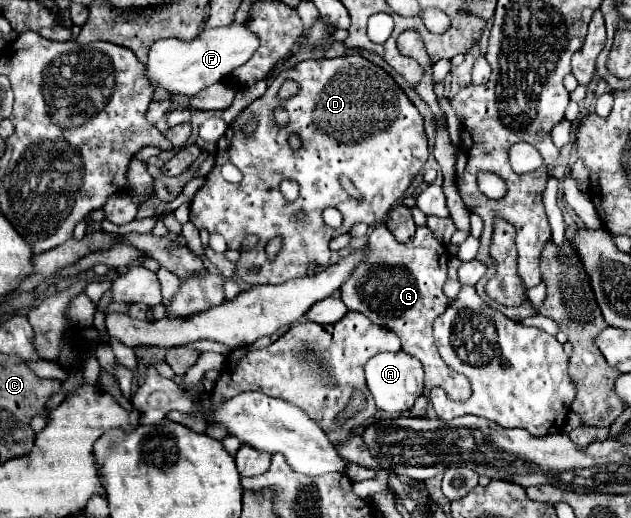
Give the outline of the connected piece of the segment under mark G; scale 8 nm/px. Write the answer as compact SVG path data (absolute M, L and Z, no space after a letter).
M375 225L373 231L369 233L369 255L353 269L353 273L347 277L347 281L341 285L341 299L347 305L349 311L359 311L363 313L369 321L373 321L379 327L391 329L399 335L403 351L417 357L423 363L425 369L425 387L433 389L433 387L443 387L449 397L453 399L465 399L469 397L469 381L465 377L461 377L459 373L453 373L443 361L441 357L437 357L437 349L433 343L433 321L437 315L443 313L445 305L447 305L447 297L443 293L443 283L447 279L447 261L449 261L449 253L445 249L443 243L439 243L433 233L427 227L417 227L413 241L409 243L397 243L393 239L393 235L389 233L389 229L385 225Z

